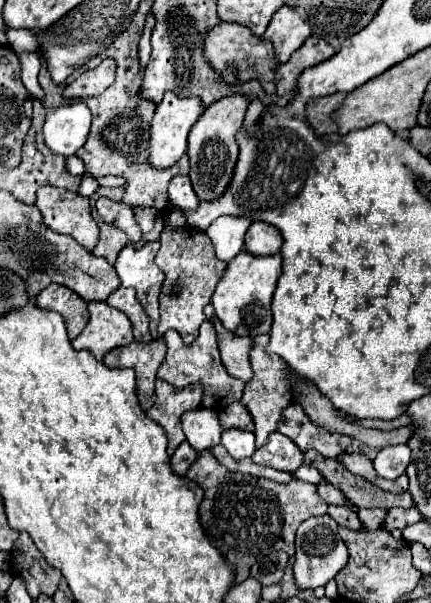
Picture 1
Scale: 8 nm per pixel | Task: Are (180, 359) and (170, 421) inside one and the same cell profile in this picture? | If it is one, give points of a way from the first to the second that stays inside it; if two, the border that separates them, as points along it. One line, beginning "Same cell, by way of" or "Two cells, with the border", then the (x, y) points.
Two cells, with the border (157, 379), (163, 380), (176, 388), (185, 388), (197, 383), (203, 385), (203, 407)

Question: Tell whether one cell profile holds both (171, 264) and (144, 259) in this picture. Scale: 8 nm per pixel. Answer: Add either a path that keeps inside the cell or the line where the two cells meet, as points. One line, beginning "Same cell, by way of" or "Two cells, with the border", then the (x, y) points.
Two cells, with the border (159, 241), (159, 250), (155, 257), (155, 263), (166, 275), (159, 297), (160, 319), (157, 327), (158, 334), (162, 338)

